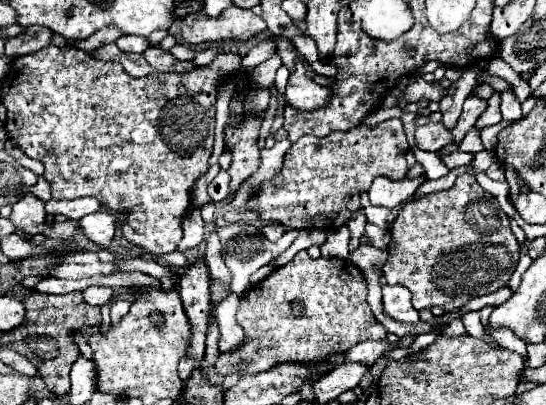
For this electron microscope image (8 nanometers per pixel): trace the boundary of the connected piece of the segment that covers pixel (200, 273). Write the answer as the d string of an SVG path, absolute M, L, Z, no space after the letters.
M196 260L186 268L180 278L180 298L184 312L190 320L190 344L186 354L180 358L178 372L186 382L190 372L200 366L204 358L204 342L208 332L208 312L210 312L210 272L204 260Z

